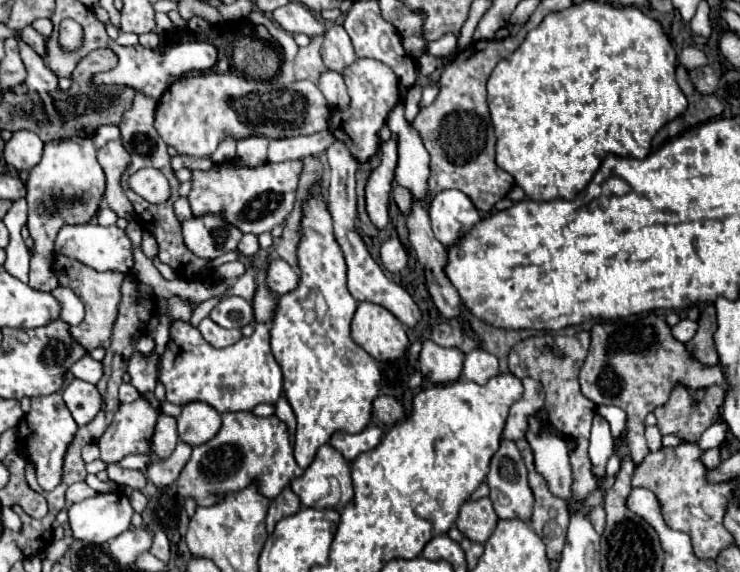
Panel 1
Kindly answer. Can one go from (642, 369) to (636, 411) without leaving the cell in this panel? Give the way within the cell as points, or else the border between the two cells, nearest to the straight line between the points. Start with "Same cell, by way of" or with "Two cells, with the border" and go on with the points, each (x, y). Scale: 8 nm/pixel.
Same cell, by way of (633, 396)

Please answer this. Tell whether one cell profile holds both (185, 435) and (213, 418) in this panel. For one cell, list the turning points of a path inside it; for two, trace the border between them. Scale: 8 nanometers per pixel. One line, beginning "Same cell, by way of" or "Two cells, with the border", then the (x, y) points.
Same cell, by way of (210, 432)

